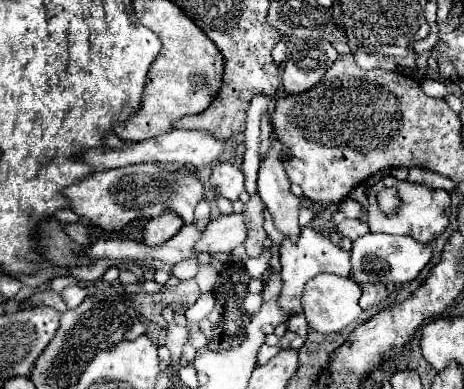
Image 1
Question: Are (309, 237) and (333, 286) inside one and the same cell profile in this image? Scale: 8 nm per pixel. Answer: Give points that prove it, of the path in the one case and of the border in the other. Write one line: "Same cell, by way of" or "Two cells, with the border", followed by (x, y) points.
Two cells, with the border (303, 311), (303, 292), (306, 283), (310, 279), (319, 274), (334, 274), (349, 278)

